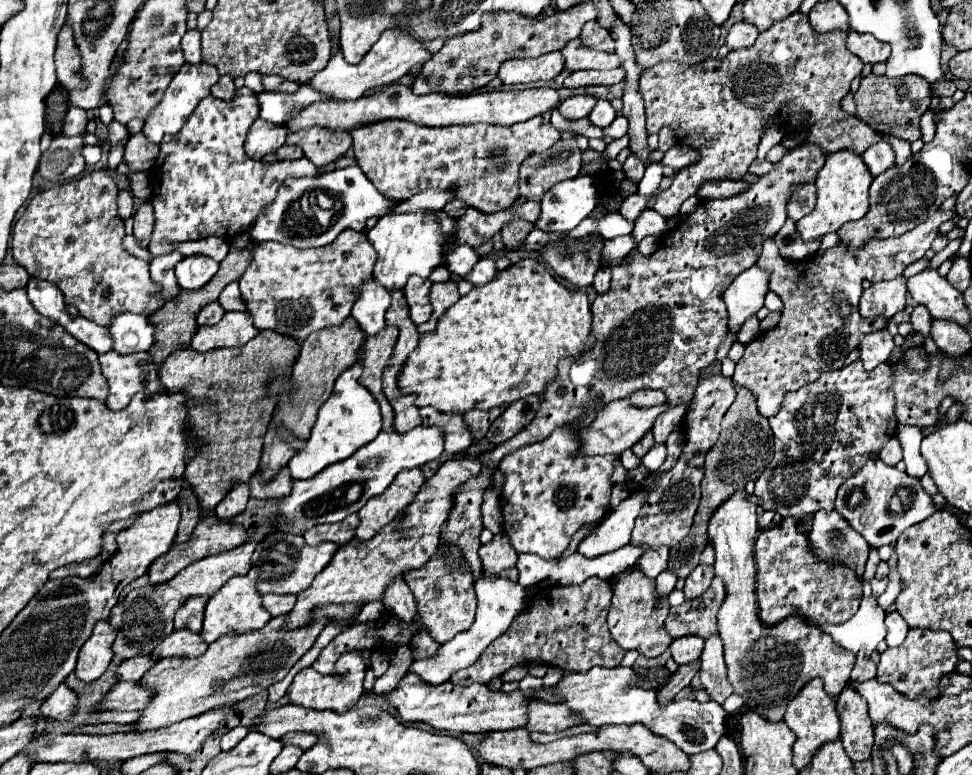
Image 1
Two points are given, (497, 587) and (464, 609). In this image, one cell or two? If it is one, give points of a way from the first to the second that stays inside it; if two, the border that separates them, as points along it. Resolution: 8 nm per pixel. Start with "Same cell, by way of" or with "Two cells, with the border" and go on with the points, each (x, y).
Two cells, with the border (442, 645), (450, 642), (457, 634), (469, 630), (473, 625), (476, 616), (474, 581)

